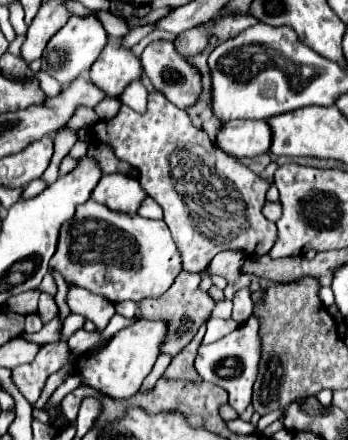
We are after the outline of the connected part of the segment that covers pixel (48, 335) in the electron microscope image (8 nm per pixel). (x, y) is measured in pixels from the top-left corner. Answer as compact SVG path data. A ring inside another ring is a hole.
M57 314L51 322L47 322L37 334L27 336L29 342L59 342L63 340L61 336L61 314Z

